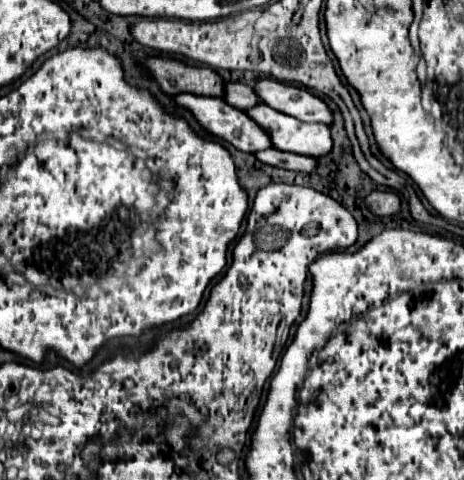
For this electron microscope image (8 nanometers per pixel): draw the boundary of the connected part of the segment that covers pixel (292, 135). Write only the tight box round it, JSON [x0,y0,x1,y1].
[246,103,334,157]

